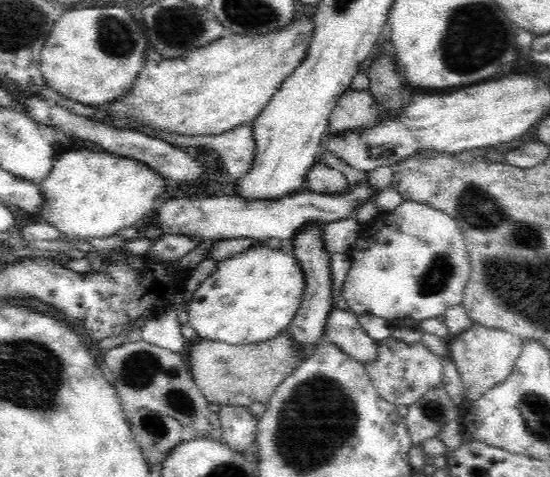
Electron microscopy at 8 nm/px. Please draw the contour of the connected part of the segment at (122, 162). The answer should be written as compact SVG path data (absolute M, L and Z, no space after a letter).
M68 149L55 158L51 172L38 185L43 195L41 210L35 214L39 222L49 223L57 227L61 234L77 238L91 237L107 238L119 232L122 228L136 226L135 222L144 216L151 215L157 207L157 197L165 192L166 178L141 161L133 160L115 153L103 150L101 152L89 149Z

